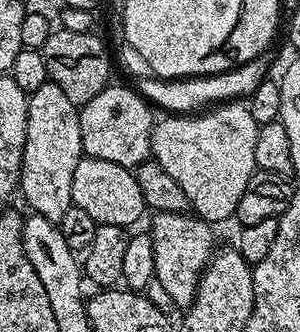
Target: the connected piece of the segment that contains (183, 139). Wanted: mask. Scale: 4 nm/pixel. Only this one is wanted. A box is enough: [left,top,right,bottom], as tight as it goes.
[151,102,260,225]

